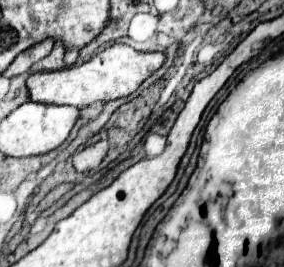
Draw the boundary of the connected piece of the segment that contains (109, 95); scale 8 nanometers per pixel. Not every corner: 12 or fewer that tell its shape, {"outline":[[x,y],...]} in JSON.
{"outline":[[113,43],[27,79],[31,101],[87,107],[131,95],[165,53]]}

